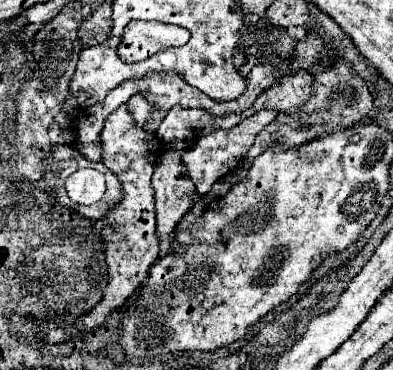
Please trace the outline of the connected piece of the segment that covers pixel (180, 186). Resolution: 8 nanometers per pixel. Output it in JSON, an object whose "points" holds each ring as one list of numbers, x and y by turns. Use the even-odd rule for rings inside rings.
{"points":[[172,140,172,146,162,152,162,158,158,160,152,176,154,186,154,198,156,198,156,236,158,240,174,240,176,238,176,226,184,218,184,214,194,206,196,200,196,188,194,182,186,174,186,166,182,164,182,156,192,148,186,140]]}

